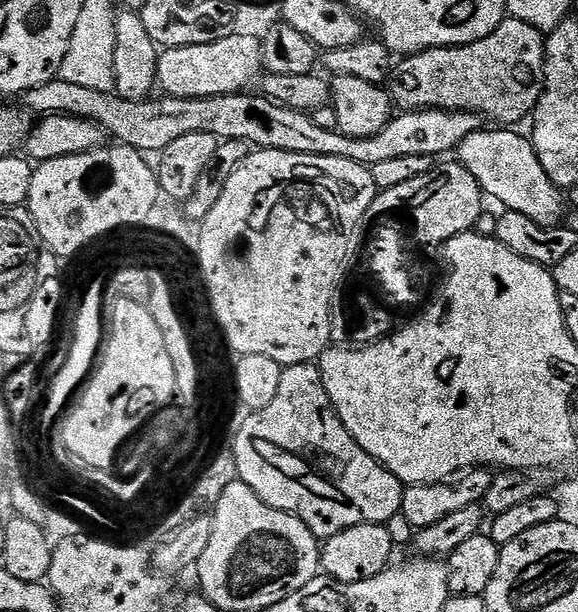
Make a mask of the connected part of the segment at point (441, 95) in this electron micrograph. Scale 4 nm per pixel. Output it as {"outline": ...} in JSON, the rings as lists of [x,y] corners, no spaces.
{"outline":[[[513,18],[504,19],[501,26],[489,37],[478,39],[472,43],[466,43],[460,47],[431,47],[428,51],[420,51],[413,55],[408,55],[402,61],[394,64],[391,78],[389,80],[389,94],[396,108],[404,112],[418,111],[420,109],[430,109],[433,111],[467,111],[470,115],[478,115],[484,120],[492,119],[495,125],[519,125],[523,118],[530,116],[539,103],[539,98],[543,96],[543,66],[545,65],[545,35],[544,32],[533,29],[533,25],[525,25],[525,21],[517,21]]]}

